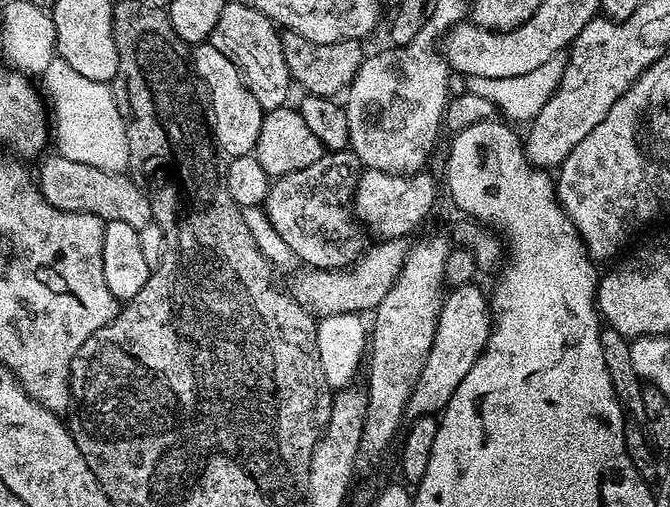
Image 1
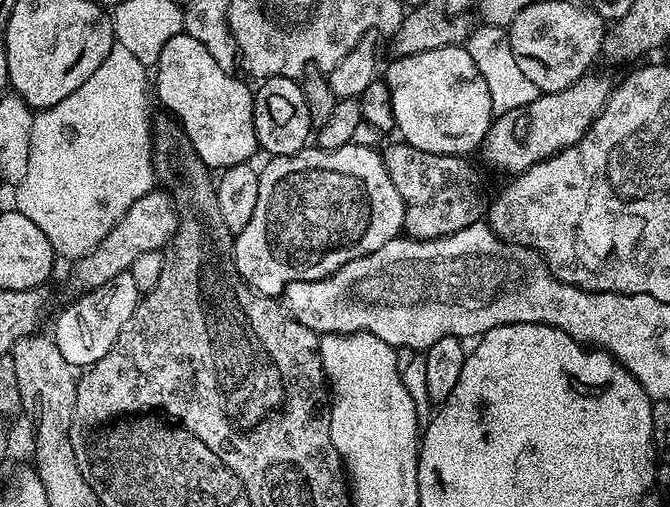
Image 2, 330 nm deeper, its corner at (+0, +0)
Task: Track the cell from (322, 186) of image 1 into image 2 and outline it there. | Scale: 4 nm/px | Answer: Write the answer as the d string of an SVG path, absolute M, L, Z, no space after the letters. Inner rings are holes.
M395 142L382 155L386 174L390 174L390 182L394 182L394 190L402 194L404 203L405 237L413 240L437 240L443 236L454 234L458 230L466 230L466 226L479 224L487 217L490 203L490 192L484 189L484 180L480 172L471 164L471 159L464 156L447 156L446 154L430 154L426 150L418 150L403 142Z

